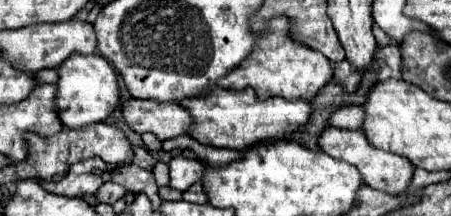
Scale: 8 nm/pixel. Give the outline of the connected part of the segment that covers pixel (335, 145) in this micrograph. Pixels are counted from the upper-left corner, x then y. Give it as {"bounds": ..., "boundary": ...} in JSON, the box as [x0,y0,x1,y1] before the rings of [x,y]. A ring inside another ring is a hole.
{"bounds":[318,128,414,194],"boundary":[[[324,128],[324,132],[320,134],[318,138],[318,146],[332,158],[338,158],[338,160],[344,160],[348,164],[354,164],[360,174],[362,174],[362,182],[374,190],[382,190],[386,194],[400,194],[408,188],[410,180],[412,180],[412,172],[414,172],[414,166],[402,158],[402,156],[396,156],[392,152],[384,152],[384,150],[378,150],[374,146],[368,144],[366,136],[362,130],[340,130],[340,128]]]}

